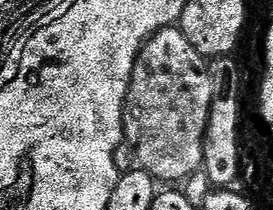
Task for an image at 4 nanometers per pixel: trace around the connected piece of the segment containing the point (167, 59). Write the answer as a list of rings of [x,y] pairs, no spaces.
[[[179,27],[163,28],[149,38],[144,51],[136,62],[130,78],[128,97],[124,103],[124,140],[132,147],[141,169],[149,172],[153,180],[165,185],[179,185],[179,180],[188,180],[204,167],[204,131],[208,125],[210,106],[214,98],[214,86],[208,69],[209,61],[182,34]]]

